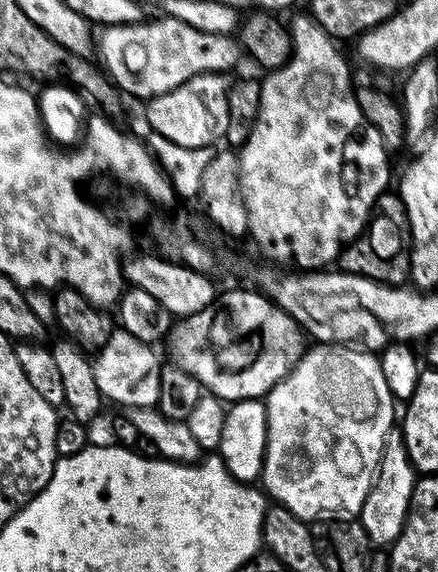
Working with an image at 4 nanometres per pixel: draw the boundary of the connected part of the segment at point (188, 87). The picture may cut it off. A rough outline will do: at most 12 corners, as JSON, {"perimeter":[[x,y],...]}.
{"perimeter":[[227,73],[152,98],[148,122],[199,151],[230,124]]}

